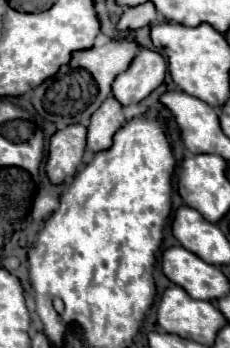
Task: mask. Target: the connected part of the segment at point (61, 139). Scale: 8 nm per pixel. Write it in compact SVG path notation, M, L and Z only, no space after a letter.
M82 124L66 126L64 130L58 130L48 148L48 162L46 162L46 174L50 182L60 184L66 178L74 176L80 162L84 160L86 152L86 128Z

